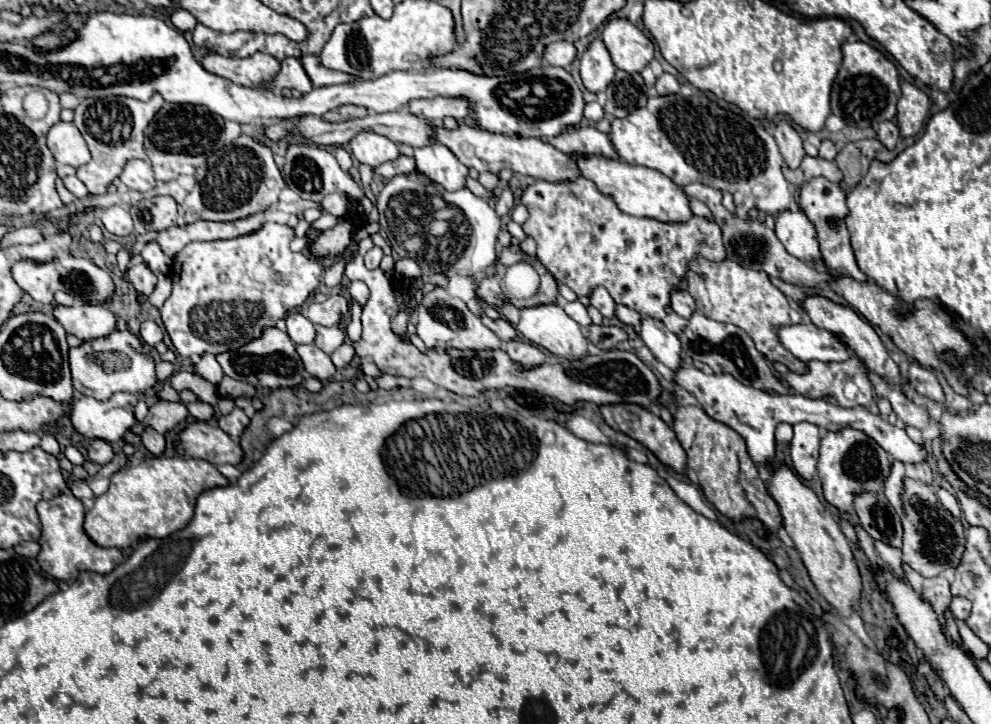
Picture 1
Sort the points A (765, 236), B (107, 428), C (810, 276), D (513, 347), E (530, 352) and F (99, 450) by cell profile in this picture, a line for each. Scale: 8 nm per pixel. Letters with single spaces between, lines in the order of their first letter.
A C
B
D E
F

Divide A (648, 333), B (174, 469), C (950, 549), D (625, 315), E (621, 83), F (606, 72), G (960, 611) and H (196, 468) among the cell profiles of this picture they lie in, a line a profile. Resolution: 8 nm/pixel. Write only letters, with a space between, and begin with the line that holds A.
A
B H
C
D
E
F
G

